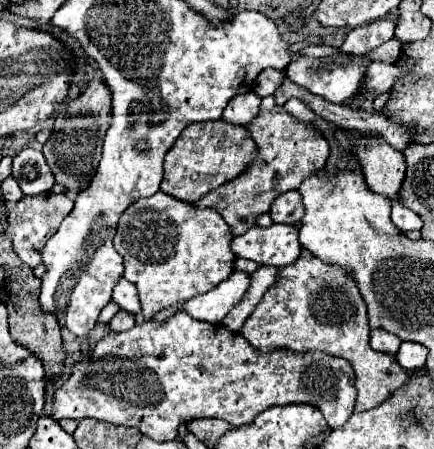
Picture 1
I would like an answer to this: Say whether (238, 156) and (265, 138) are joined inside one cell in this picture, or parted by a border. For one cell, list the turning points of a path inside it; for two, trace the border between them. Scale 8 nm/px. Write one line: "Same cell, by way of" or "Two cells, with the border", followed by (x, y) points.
Two cells, with the border (196, 204), (210, 191), (239, 177), (246, 171), (249, 164), (252, 164), (256, 157), (259, 157), (259, 149), (256, 142), (251, 138), (246, 126)

